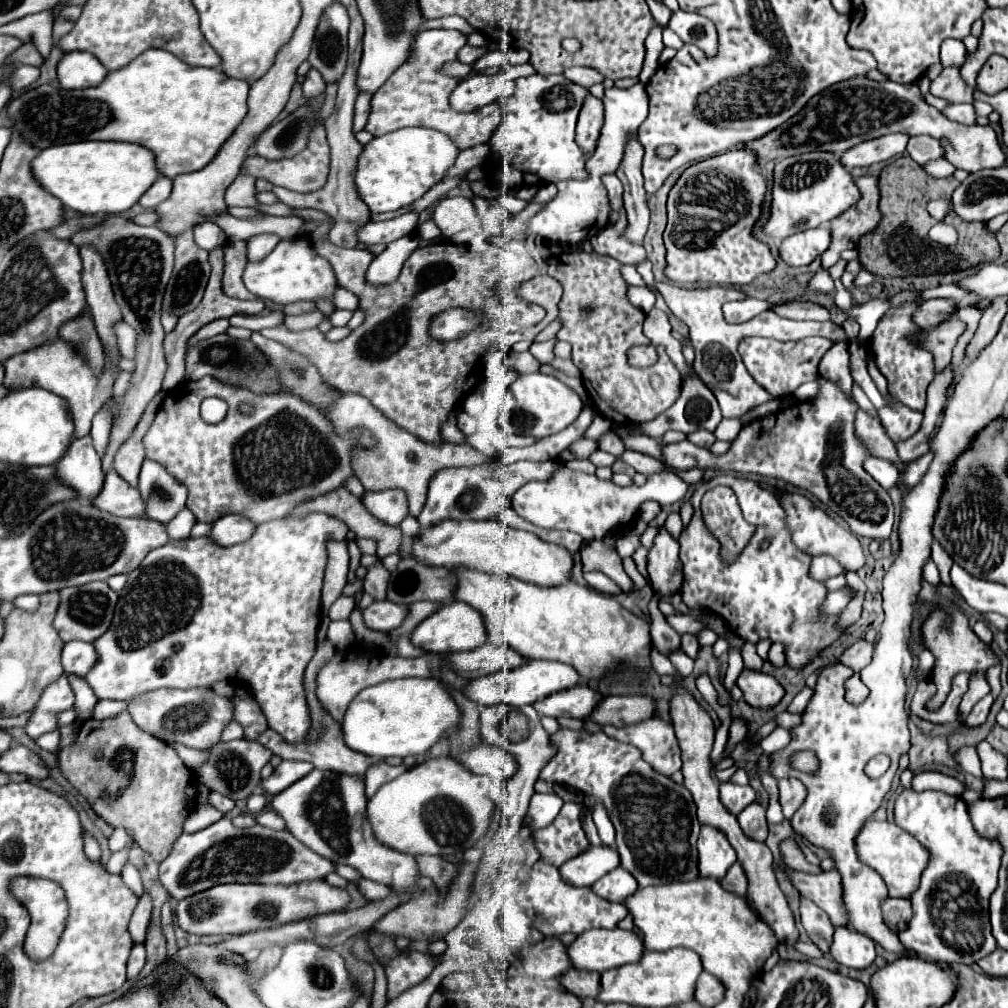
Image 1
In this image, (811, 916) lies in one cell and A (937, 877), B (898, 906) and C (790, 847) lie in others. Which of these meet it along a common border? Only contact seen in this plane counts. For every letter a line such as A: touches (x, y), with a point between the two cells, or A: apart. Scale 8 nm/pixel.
A: apart
B: apart
C: apart

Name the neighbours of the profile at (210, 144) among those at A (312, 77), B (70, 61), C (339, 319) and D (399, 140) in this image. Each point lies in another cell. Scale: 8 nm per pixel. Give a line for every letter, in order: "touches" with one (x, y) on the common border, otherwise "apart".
A: apart
B: touches (84, 88)
C: apart
D: apart

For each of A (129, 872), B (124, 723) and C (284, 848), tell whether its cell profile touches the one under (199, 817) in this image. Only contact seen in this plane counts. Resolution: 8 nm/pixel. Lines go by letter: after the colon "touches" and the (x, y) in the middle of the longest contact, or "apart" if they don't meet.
A: apart
B: touches (187, 817)
C: touches (205, 827)

